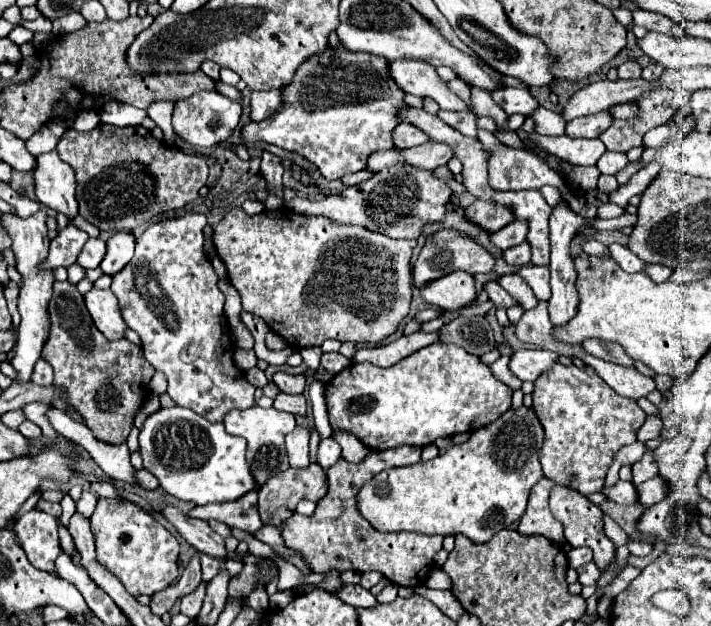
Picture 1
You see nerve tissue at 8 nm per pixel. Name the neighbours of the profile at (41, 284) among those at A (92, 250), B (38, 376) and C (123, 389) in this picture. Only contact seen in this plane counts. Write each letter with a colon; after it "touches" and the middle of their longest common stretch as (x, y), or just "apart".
A: apart
B: touches (33, 369)
C: touches (49, 319)

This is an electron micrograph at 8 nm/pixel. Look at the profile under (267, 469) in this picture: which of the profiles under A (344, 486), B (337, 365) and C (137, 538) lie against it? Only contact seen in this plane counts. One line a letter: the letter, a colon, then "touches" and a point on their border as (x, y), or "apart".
A: apart
B: apart
C: apart

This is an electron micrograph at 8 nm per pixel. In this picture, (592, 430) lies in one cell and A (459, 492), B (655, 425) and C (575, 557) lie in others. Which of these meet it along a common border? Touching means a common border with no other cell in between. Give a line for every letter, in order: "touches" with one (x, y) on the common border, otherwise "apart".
A: touches (542, 439)
B: touches (639, 428)
C: apart

